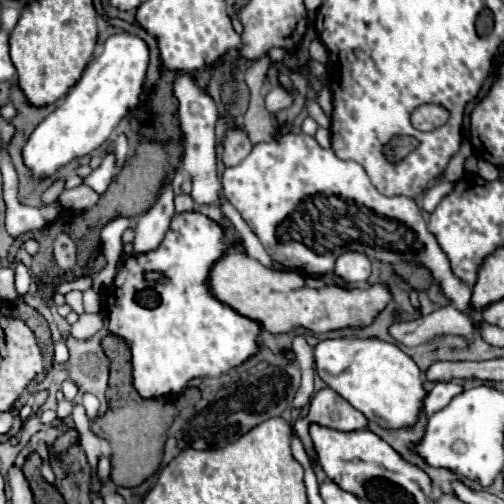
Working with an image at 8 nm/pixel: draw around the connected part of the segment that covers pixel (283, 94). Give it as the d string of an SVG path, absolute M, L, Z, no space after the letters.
M275 86L275 88L271 88L271 90L267 92L267 96L265 96L265 106L267 106L267 110L269 110L271 114L275 114L275 112L279 112L279 110L283 110L283 108L289 108L289 106L293 104L293 100L295 100L295 96L293 96L289 90L285 90L285 88L281 88L281 86Z

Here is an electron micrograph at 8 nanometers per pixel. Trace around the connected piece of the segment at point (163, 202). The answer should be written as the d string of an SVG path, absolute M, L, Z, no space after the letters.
M167 186L159 194L153 208L139 218L139 224L135 230L135 240L133 240L133 254L139 256L139 254L147 254L147 252L159 248L159 244L163 242L163 238L169 230L173 216L175 216L173 190L171 190L171 186Z

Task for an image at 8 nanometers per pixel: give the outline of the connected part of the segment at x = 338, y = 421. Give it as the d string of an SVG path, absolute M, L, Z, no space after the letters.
M331 388L319 390L311 398L307 416L295 422L295 430L297 430L305 451L316 463L317 453L308 434L309 426L313 422L319 426L327 426L327 428L343 430L343 432L365 430L369 426L369 420L359 410L355 410L347 400L343 400L335 390L331 390Z

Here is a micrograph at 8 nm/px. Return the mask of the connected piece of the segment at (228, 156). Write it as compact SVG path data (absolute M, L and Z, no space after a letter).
M229 130L225 142L223 142L223 164L229 166L237 166L249 152L251 152L251 142L247 138L245 132L239 130Z

